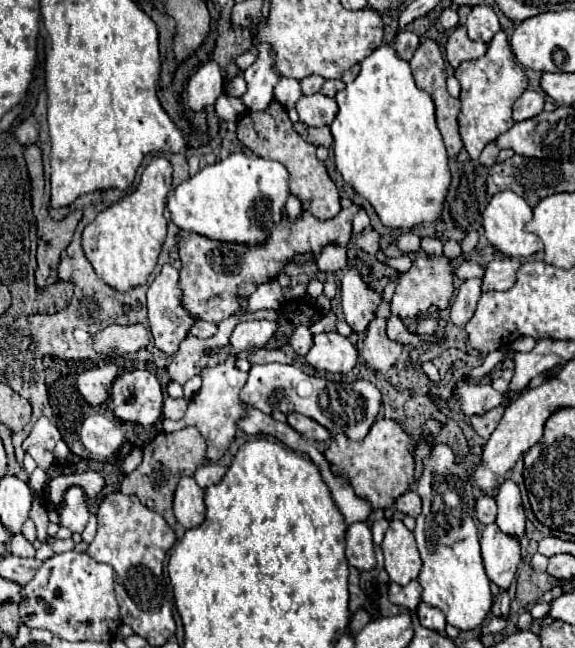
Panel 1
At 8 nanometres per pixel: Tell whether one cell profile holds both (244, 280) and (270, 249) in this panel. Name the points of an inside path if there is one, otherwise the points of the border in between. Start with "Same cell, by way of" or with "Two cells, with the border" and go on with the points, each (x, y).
Same cell, by way of (254, 260)

